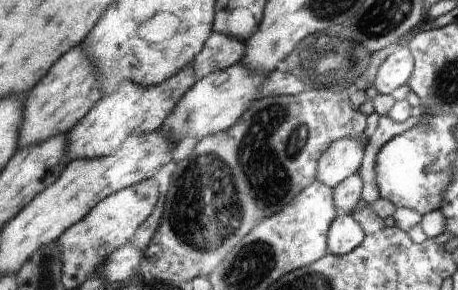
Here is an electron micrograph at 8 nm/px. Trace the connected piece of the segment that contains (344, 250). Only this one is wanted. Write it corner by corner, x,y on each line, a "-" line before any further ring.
342,213
331,224
327,236
328,254
348,255
362,243
365,233
362,226
352,217
352,214

